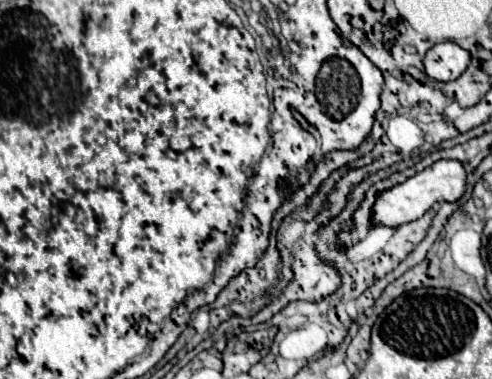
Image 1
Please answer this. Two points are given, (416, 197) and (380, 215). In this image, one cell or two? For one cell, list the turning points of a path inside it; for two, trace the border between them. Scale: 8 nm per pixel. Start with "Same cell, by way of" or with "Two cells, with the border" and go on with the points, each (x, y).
Same cell, by way of (416, 199)

